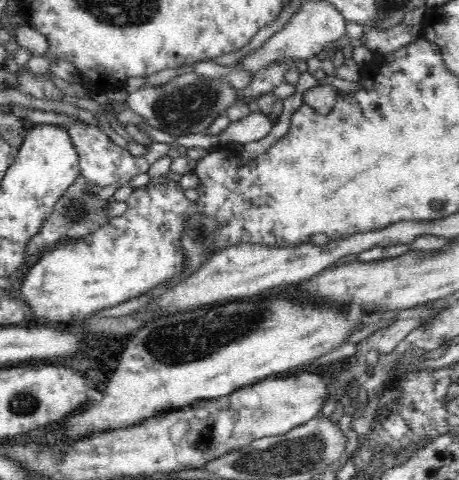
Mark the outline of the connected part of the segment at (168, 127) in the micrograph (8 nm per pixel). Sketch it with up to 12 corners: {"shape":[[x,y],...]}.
{"shape":[[187,69],[129,93],[145,124],[179,137],[206,132],[236,100],[222,77]]}

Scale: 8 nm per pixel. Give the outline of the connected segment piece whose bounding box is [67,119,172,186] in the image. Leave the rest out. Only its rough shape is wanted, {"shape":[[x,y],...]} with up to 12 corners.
{"shape":[[76,119],[68,128],[89,184],[128,185],[171,155],[152,141],[133,156],[96,125]]}

